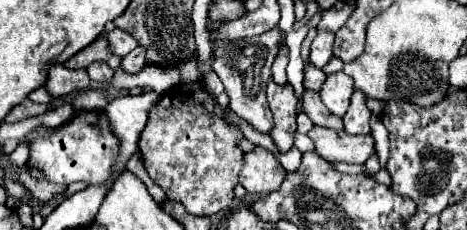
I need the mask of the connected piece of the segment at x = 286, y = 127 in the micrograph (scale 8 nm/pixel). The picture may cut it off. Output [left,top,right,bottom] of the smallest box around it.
[267,80,297,152]

